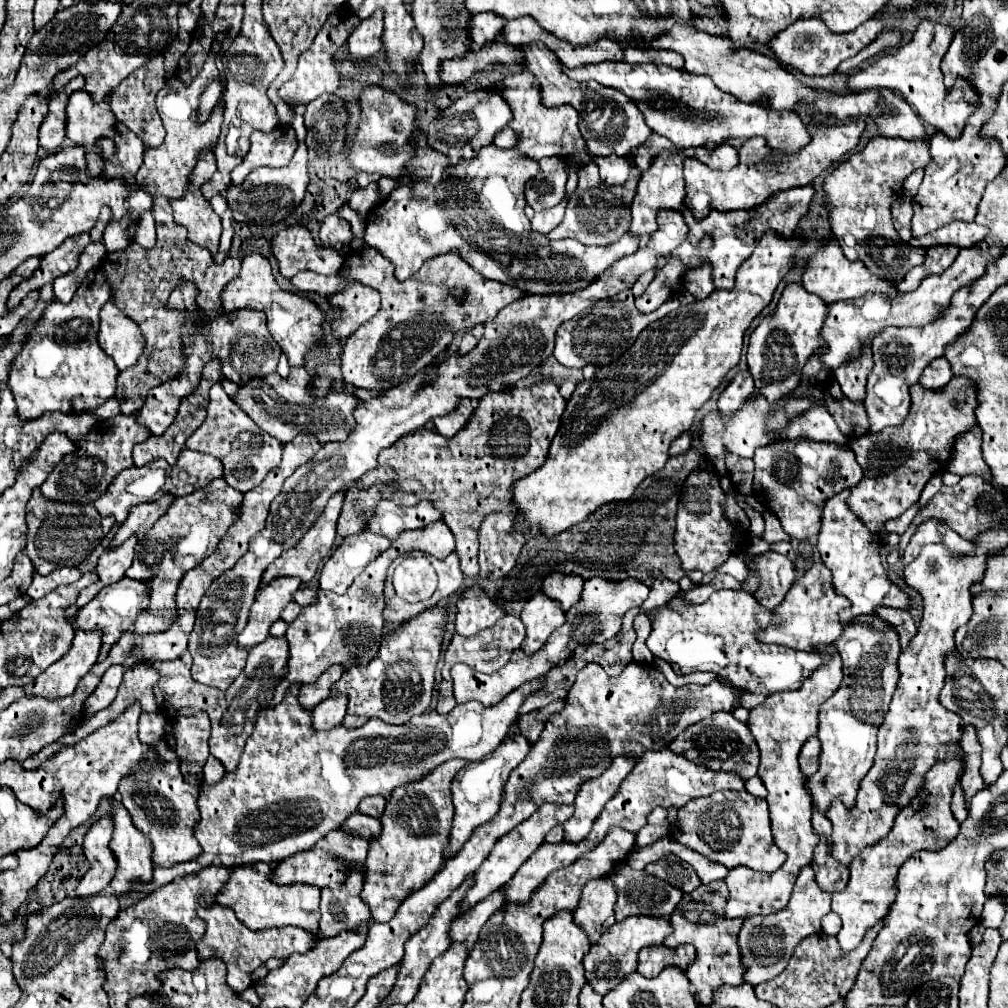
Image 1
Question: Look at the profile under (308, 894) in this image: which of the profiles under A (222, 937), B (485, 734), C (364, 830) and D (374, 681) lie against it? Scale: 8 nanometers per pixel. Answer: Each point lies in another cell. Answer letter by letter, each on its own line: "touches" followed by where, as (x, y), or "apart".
A: touches (263, 928)
B: touches (253, 862)
C: apart
D: apart

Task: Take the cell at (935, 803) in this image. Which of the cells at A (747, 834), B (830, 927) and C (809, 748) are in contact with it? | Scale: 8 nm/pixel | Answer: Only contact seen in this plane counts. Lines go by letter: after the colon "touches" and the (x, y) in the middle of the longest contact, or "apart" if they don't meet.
A: apart
B: touches (840, 920)
C: apart

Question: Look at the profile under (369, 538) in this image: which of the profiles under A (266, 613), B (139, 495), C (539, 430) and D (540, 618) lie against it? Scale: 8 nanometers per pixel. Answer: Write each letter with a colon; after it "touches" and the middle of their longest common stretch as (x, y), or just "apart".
A: apart
B: apart
C: touches (355, 534)
D: apart

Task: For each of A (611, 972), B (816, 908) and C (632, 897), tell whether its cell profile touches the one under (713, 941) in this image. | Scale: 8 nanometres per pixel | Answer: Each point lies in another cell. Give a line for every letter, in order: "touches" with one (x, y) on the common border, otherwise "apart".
A: touches (670, 933)
B: touches (740, 953)
C: touches (676, 905)

